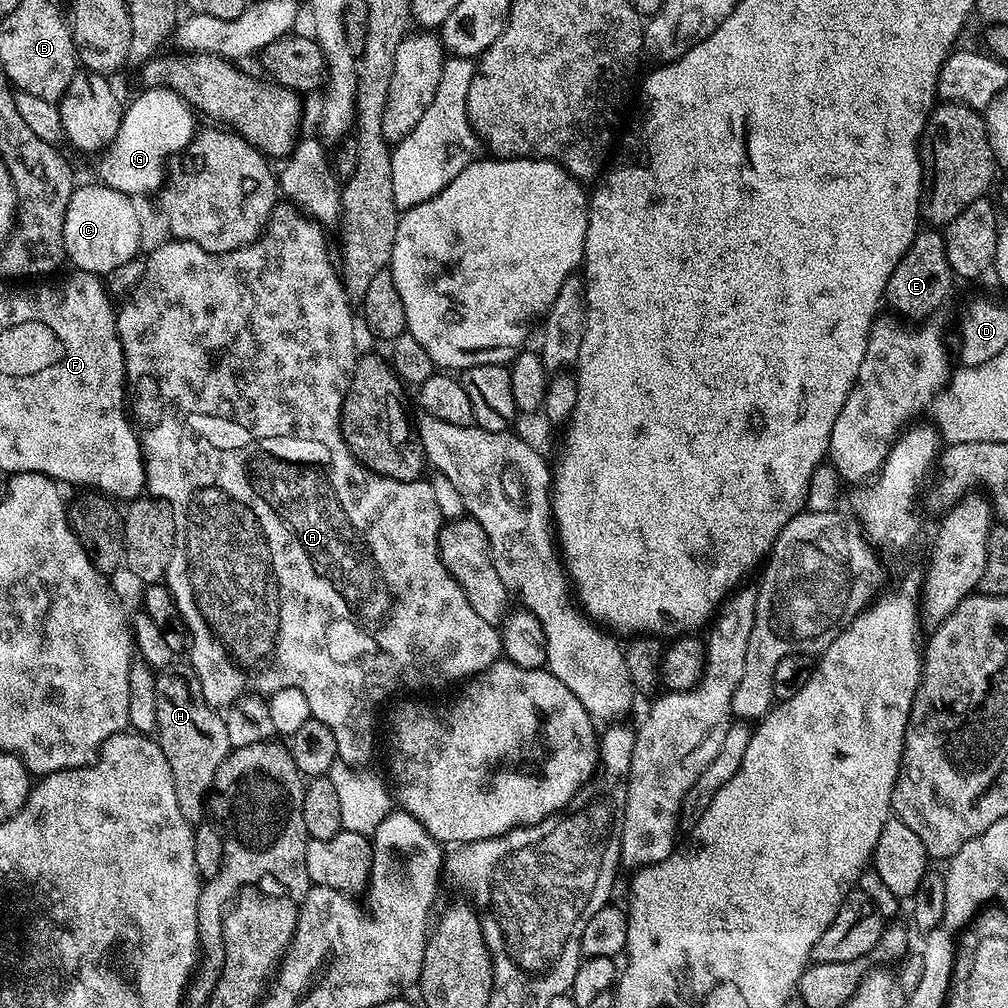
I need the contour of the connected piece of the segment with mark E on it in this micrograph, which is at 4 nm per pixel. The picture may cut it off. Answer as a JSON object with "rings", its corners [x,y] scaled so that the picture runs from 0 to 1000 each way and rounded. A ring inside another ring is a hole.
{"rings":[[[925,226],[910,231],[901,245],[900,251],[892,258],[887,271],[883,274],[879,291],[879,302],[889,306],[888,313],[901,319],[917,319],[928,306],[933,306],[944,290],[944,281],[948,275],[944,270],[938,253],[936,233]],[[919,228],[919,229],[918,229]],[[898,313],[898,314],[897,314]],[[901,316],[901,317],[900,317]]]}

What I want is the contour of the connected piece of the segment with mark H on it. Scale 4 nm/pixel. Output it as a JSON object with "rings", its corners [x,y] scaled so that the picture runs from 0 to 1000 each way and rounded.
{"rings":[[[163,665],[155,672],[157,685],[157,714],[154,733],[159,735],[161,748],[169,756],[173,772],[173,788],[177,788],[177,804],[191,819],[204,810],[204,795],[210,785],[212,768],[226,751],[228,739],[224,732],[222,710],[209,702],[198,689],[189,670]]]}

